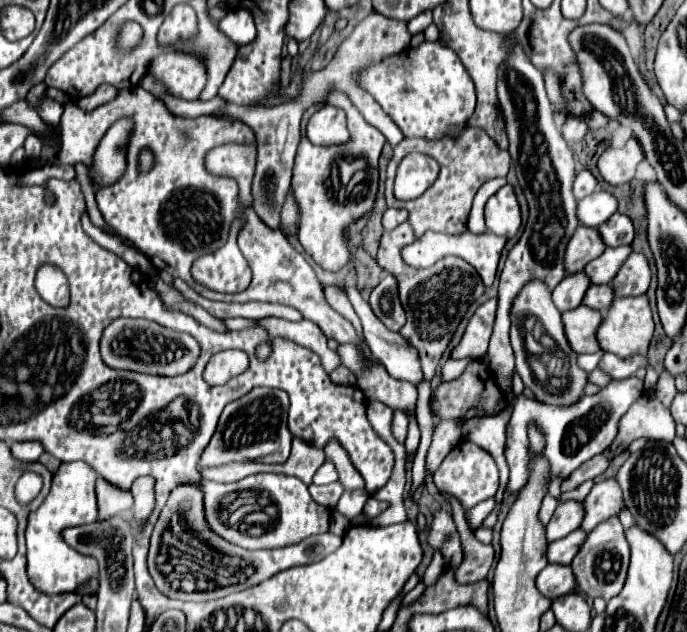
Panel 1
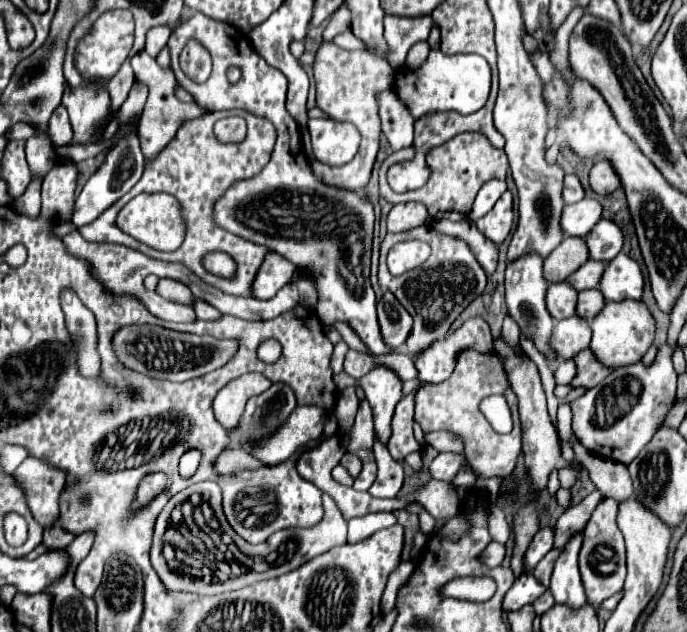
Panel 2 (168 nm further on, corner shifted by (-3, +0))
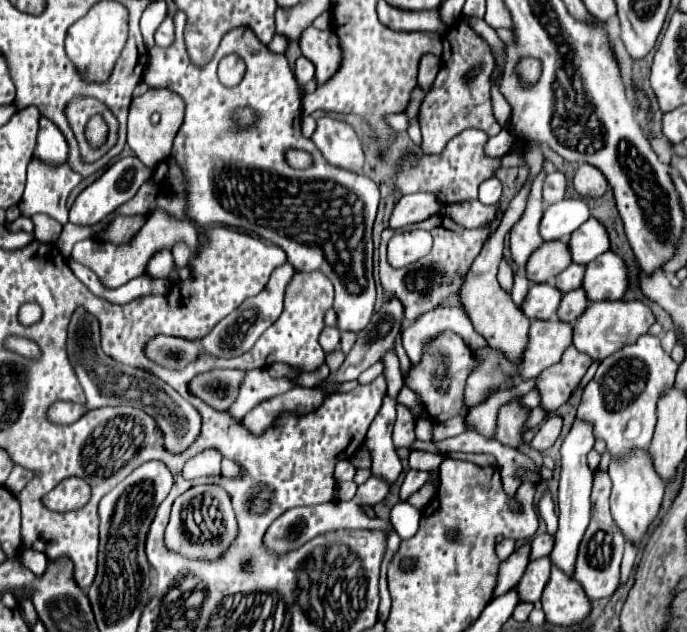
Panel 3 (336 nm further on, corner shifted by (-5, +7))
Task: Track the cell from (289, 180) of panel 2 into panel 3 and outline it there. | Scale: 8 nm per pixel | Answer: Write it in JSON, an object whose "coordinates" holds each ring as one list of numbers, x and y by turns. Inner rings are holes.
{"coordinates":[[175,14,175,40,171,46,161,48,153,46,149,50,147,66,143,72,143,82,149,88,165,88,177,92,185,100,185,120,173,140,169,158,173,158,179,168,183,168,185,188,187,188,187,218,201,226,225,224,235,226,243,232,261,236,267,242,277,244,285,250,289,262,295,270,321,270,329,276,335,286,333,310,337,314,337,328,361,330,369,324,375,306,375,282,373,282,373,240,371,228,375,212,379,206,379,188,365,174,353,174,349,170,331,166,319,152,319,148,301,134,301,128,295,128,295,116,301,116,301,94,295,82,295,76,283,54,273,54,249,28,235,28,227,32,217,48,213,60,205,66,195,66,187,56,183,30,185,14],[237,54,247,60,247,72,243,82,235,88,227,88,217,78,217,64,223,56],[237,108,251,108,257,116,255,124,249,128,239,128,233,120],[299,148,307,150,315,164,307,170,293,170,285,164,285,150]]}

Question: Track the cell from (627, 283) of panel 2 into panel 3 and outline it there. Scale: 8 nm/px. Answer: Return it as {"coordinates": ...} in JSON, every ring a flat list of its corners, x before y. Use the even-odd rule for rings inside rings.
{"coordinates":[[603,252,585,266,581,288,589,302,621,300,627,290,627,268,613,252]]}

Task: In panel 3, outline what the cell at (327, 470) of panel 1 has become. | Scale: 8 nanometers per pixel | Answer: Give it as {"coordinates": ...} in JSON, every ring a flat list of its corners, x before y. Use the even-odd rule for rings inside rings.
{"coordinates":[[341,460,335,468,335,478,339,482,345,482,345,480,353,480,353,476,355,476,355,466,349,460]]}

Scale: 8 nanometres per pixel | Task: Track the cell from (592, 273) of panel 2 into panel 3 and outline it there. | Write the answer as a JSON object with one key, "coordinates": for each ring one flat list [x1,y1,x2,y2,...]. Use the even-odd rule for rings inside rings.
{"coordinates":[[571,264,567,266,557,278,555,278,555,286,557,290,561,290,563,294,575,290,581,286,581,280,583,280,583,274,585,274,585,266,581,264]]}

